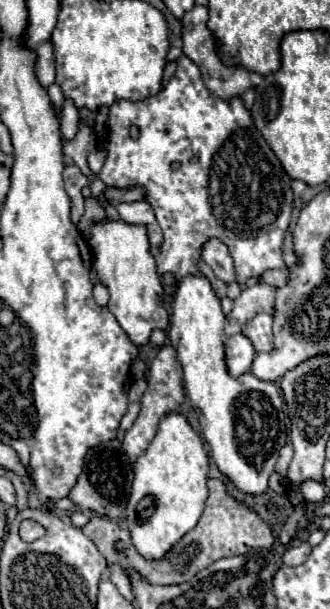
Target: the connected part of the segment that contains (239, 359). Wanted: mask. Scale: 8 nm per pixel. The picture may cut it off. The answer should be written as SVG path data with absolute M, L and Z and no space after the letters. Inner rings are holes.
M244 334L226 338L226 364L232 376L240 376L250 370L254 362L254 346Z

